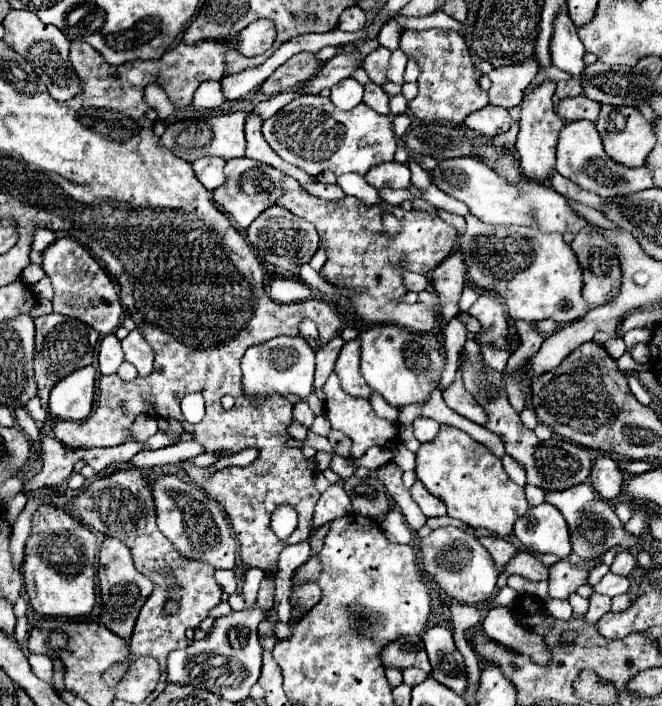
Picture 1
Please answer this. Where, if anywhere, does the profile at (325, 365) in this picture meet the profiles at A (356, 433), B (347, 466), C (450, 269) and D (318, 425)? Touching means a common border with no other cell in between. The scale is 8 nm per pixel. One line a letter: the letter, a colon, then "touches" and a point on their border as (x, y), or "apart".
A: touches (326, 379)
B: apart
C: apart
D: apart

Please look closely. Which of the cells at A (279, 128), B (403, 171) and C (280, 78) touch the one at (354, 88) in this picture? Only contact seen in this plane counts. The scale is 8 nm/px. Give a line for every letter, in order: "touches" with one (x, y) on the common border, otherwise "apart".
A: touches (341, 108)
B: apart
C: apart

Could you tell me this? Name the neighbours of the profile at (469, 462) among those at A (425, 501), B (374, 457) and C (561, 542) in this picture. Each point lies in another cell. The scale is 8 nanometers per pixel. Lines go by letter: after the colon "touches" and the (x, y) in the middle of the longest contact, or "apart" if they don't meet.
A: touches (432, 494)
B: apart
C: touches (517, 518)

